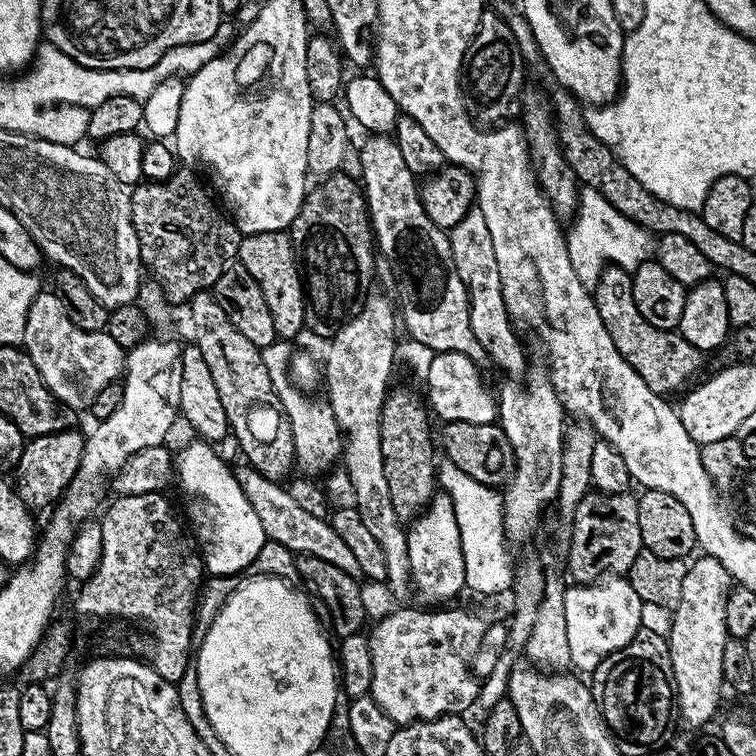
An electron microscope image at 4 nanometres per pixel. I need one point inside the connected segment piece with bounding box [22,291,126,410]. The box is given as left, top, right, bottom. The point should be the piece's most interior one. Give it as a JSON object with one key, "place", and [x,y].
{"place":[76,365]}

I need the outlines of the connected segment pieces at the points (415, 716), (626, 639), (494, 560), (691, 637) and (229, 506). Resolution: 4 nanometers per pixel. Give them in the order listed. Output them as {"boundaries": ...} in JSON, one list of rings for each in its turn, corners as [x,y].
{"boundaries":[[[[400,608],[397,612],[392,612],[389,616],[384,616],[376,625],[372,632],[367,633],[368,645],[370,646],[370,662],[374,665],[374,678],[372,679],[371,696],[382,706],[386,714],[397,726],[412,724],[415,720],[433,720],[439,716],[450,716],[453,714],[467,713],[467,708],[477,703],[477,696],[481,685],[478,683],[478,677],[473,672],[473,660],[476,652],[479,650],[479,644],[482,642],[486,620],[483,620],[476,612],[467,612],[464,608],[452,608],[449,612],[419,612],[416,608]]],[[[623,576],[565,587],[564,600],[570,658],[577,669],[581,668],[581,673],[591,673],[611,652],[625,648],[641,628],[640,615],[646,611],[644,601],[634,594],[634,586],[630,586],[628,579]]],[[[444,462],[438,468],[438,484],[446,495],[452,500],[452,509],[458,518],[458,530],[462,538],[462,550],[464,551],[464,582],[469,589],[476,592],[485,592],[492,596],[495,592],[507,593],[513,585],[514,567],[512,560],[508,557],[508,546],[510,540],[504,533],[504,506],[503,495],[493,485],[474,482],[470,474],[462,474],[458,466]]],[[[697,555],[688,564],[682,598],[678,598],[671,613],[672,629],[667,629],[666,639],[674,670],[678,716],[692,728],[702,727],[715,714],[720,704],[720,688],[725,687],[722,650],[726,650],[730,638],[726,630],[726,598],[733,586],[731,574],[718,558]]],[[[199,438],[193,441],[178,452],[178,484],[180,480],[180,488],[188,499],[187,523],[205,569],[214,576],[236,578],[243,568],[251,569],[258,550],[262,550],[265,536],[261,519],[240,488],[235,471],[228,469],[223,458],[212,449],[215,447]]]]}

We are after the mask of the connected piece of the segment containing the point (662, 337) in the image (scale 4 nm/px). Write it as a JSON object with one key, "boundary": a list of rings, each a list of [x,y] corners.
{"boundary":[[[608,264],[600,272],[600,277],[594,289],[598,314],[610,334],[614,338],[614,346],[634,370],[638,370],[638,378],[650,386],[660,396],[671,397],[671,392],[676,392],[706,360],[705,353],[700,352],[686,338],[682,338],[679,331],[663,332],[658,326],[650,326],[646,318],[634,306],[632,293],[632,272],[627,268],[619,268],[616,264]]]}

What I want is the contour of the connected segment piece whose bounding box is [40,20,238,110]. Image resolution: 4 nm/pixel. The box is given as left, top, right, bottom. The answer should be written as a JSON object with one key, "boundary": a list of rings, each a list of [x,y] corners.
{"boundary":[[[221,21],[218,30],[205,42],[188,43],[186,46],[172,47],[152,67],[146,68],[88,68],[74,62],[69,55],[51,47],[51,57],[40,64],[41,71],[52,76],[52,88],[56,91],[56,100],[86,109],[94,109],[110,97],[126,96],[143,102],[157,89],[158,85],[177,76],[189,76],[196,73],[216,56],[230,48],[238,34],[238,28]]]}

